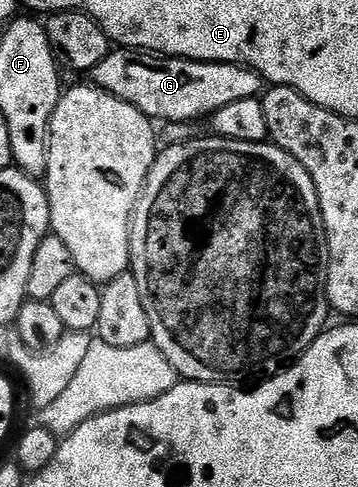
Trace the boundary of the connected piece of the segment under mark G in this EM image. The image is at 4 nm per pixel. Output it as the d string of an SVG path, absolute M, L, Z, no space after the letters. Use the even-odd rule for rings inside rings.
M123 47L109 51L106 59L90 70L90 77L96 88L130 103L156 123L196 123L199 117L211 118L222 107L238 103L238 99L260 97L266 85L264 78L247 65L185 61L183 57L162 57Z

